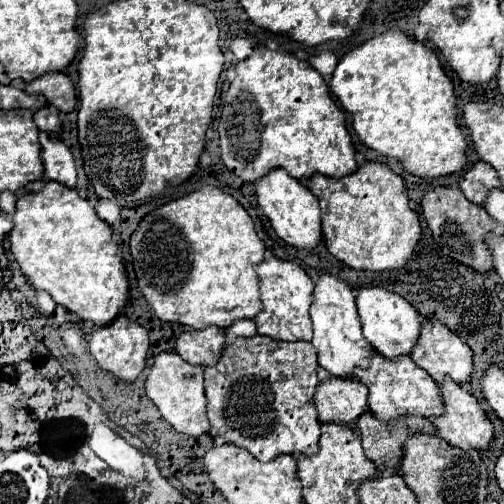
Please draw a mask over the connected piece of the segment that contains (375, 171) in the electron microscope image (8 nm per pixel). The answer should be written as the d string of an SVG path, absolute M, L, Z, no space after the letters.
M363 161L347 177L321 177L321 173L305 179L305 185L321 203L323 241L331 255L353 269L387 271L403 267L413 255L421 239L421 223L403 197L403 179L377 161Z

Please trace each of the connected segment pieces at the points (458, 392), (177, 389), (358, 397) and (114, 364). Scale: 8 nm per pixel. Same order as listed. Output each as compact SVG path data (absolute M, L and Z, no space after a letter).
M445 377L443 383L439 383L439 389L441 389L441 399L443 399L443 413L431 419L431 423L437 427L437 435L445 439L447 443L463 447L463 449L471 449L471 447L479 451L489 449L489 445L493 443L493 425L491 421L487 421L485 411L481 409L477 399L461 385L455 385L453 379L449 377Z
M159 353L149 367L149 375L145 379L147 397L157 405L163 419L167 419L179 433L197 437L201 433L209 433L209 421L205 415L205 393L203 393L203 367L191 365L183 361L177 353Z
M331 377L315 389L315 407L321 421L337 421L353 425L367 411L367 389L349 377Z
M119 315L113 323L105 327L95 327L93 333L89 335L89 353L95 357L101 369L111 371L115 377L123 381L135 381L143 367L145 367L145 357L149 349L149 333L143 325L133 323L127 319L127 315Z

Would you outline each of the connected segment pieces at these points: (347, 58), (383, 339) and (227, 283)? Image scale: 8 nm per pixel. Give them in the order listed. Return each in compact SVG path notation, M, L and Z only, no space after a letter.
M387 29L385 33L347 51L339 59L329 87L341 101L345 111L351 113L353 129L357 131L361 141L381 155L401 161L409 173L419 177L443 177L465 167L467 139L457 123L453 83L441 69L435 49L427 47L425 43L411 39L399 29Z
M361 287L357 291L357 311L361 317L361 325L363 325L363 335L375 347L375 351L379 351L381 355L389 355L389 357L411 353L419 337L421 317L409 301L381 287Z
M205 185L185 197L153 209L139 221L129 239L129 249L133 255L139 291L161 321L175 321L193 329L209 325L229 327L235 319L253 319L257 311L261 311L259 279L253 265L263 259L265 243L259 239L243 205L219 187Z

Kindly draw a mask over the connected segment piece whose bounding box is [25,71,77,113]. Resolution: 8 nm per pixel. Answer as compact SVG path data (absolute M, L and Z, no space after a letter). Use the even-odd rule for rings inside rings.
M59 71L45 73L45 75L25 83L25 91L45 95L45 99L63 113L73 111L77 105L73 81L65 73L59 73Z

